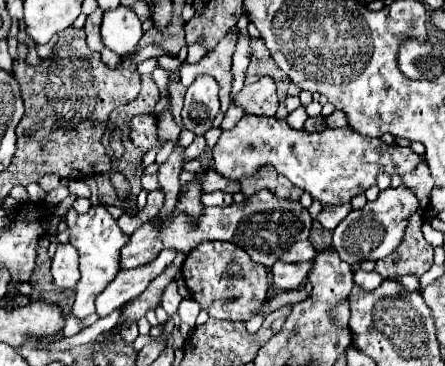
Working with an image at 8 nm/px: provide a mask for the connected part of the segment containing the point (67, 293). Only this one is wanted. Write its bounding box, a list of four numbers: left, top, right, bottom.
[30,266,74,314]

